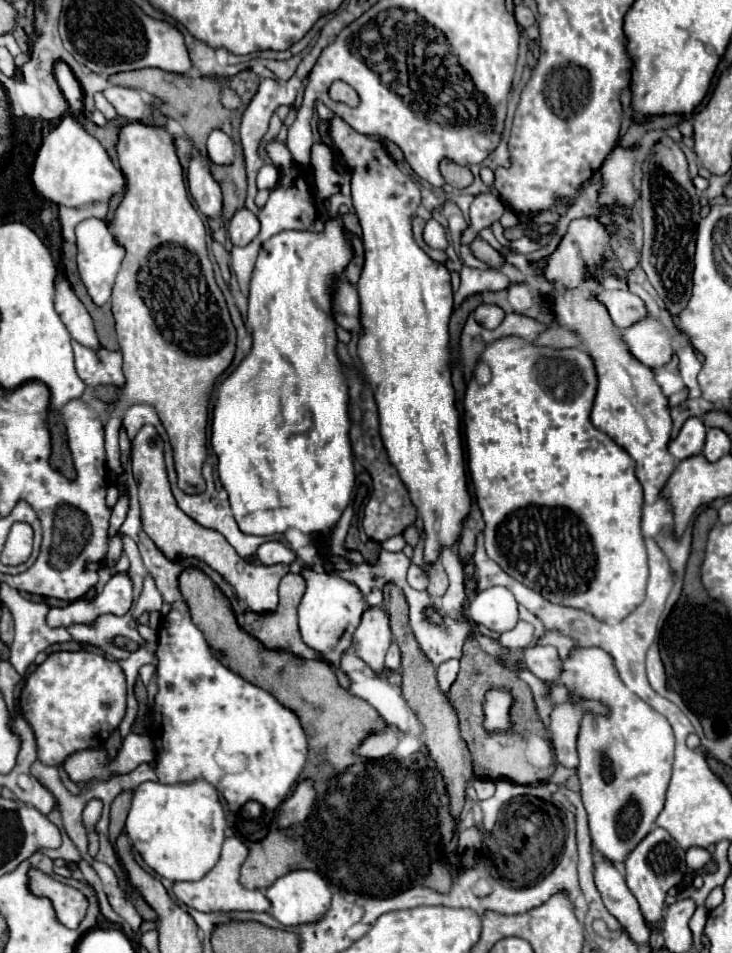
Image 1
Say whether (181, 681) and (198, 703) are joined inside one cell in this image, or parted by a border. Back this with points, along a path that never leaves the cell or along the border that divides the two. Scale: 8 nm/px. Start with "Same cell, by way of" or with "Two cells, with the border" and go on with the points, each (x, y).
Same cell, by way of (188, 695)

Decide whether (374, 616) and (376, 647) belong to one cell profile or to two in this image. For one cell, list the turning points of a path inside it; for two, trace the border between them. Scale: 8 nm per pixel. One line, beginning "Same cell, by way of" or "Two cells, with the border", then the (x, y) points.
Same cell, by way of (373, 628)

